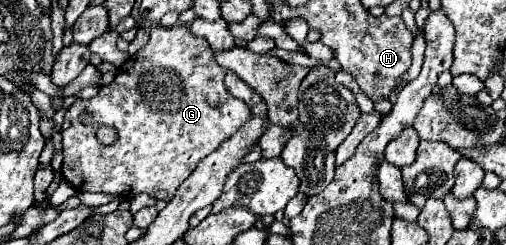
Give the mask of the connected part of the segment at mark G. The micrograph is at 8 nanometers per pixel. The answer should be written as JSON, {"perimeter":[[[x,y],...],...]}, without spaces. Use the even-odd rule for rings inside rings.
{"perimeter":[[[150,27],[150,43],[134,53],[118,71],[110,85],[100,87],[100,93],[92,99],[78,99],[72,103],[64,115],[70,121],[70,127],[62,131],[62,175],[76,187],[76,191],[94,191],[94,193],[112,193],[118,197],[136,197],[148,193],[150,197],[170,201],[180,183],[196,169],[196,165],[214,153],[228,137],[242,129],[252,117],[250,107],[234,99],[224,87],[226,69],[212,61],[212,49],[204,37],[192,37],[188,27]],[[88,109],[94,113],[90,125],[82,125],[78,115]],[[100,127],[114,127],[118,137],[112,145],[98,141],[96,131]]]}

